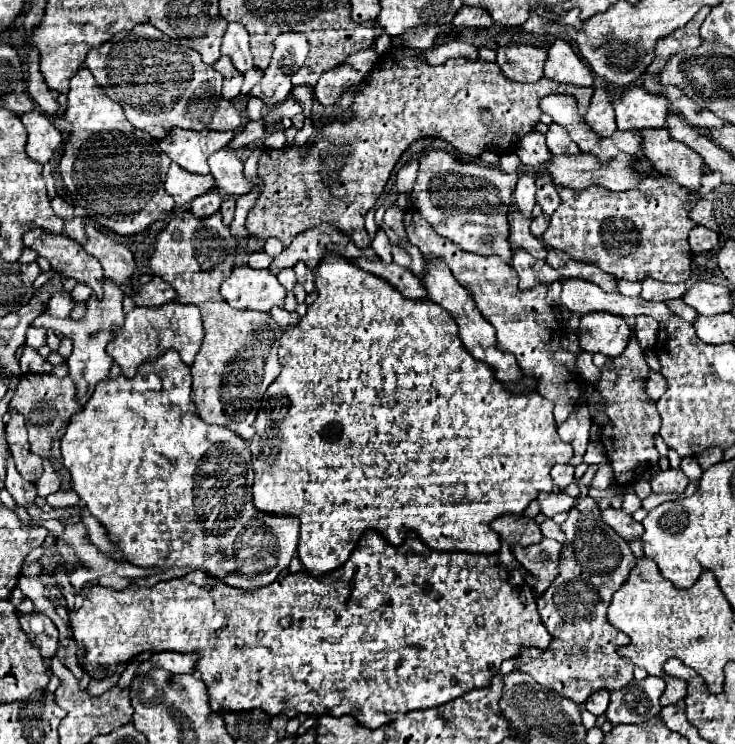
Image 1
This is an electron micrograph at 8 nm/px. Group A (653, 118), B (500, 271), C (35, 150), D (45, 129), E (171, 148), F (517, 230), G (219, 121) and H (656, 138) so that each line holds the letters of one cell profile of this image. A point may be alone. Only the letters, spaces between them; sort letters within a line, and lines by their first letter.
A
B
C D
E
F
G
H

